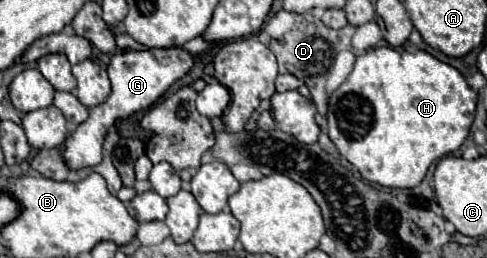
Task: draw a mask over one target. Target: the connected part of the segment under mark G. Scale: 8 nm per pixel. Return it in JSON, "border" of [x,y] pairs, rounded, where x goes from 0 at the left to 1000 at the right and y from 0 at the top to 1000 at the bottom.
{"border":[[[308,190],[308,198],[242,198],[226,221],[222,244],[222,298],[230,322],[230,360],[222,384],[197,415],[185,422],[185,453],[177,477],[152,492],[136,547],[127,554],[127,609],[136,609],[136,640],[144,655],[168,655],[168,647],[193,647],[201,624],[209,624],[209,554],[222,516],[222,500],[242,469],[242,461],[263,461],[279,430],[304,422],[316,407],[341,353],[345,337],[378,298],[398,252],[398,229],[386,198],[378,190]]]}

